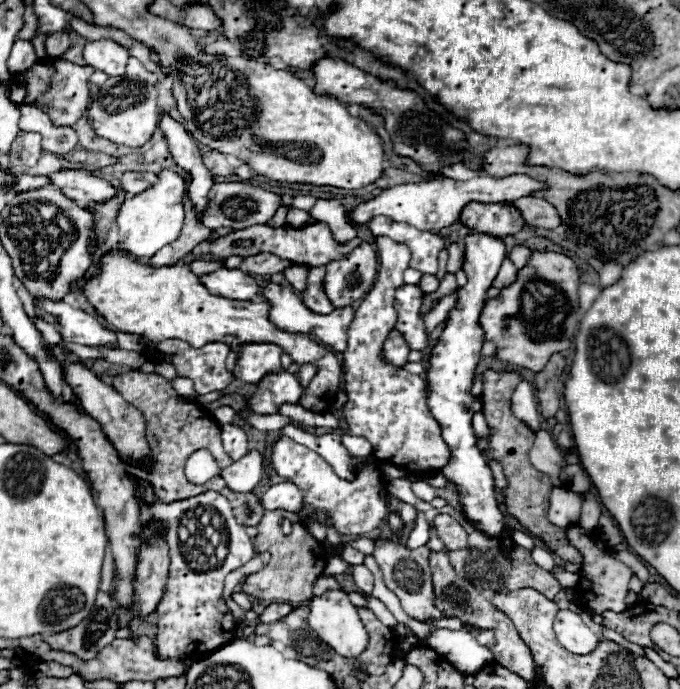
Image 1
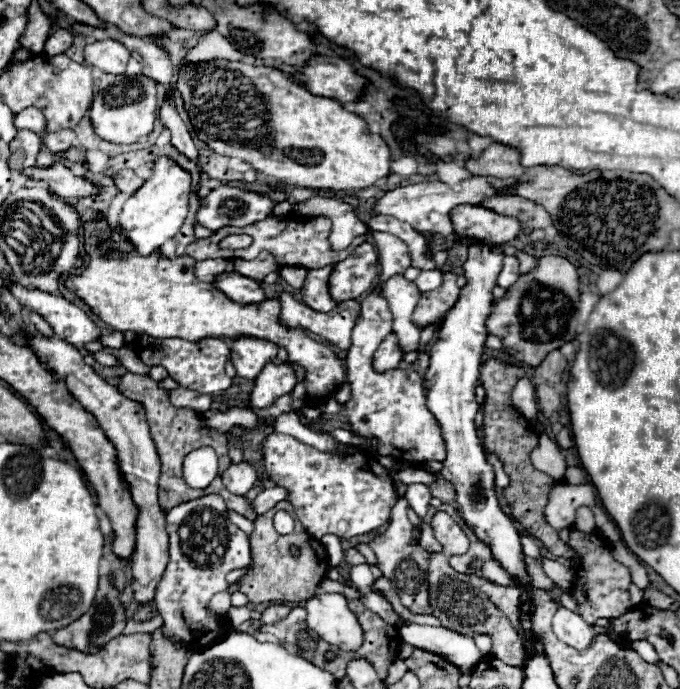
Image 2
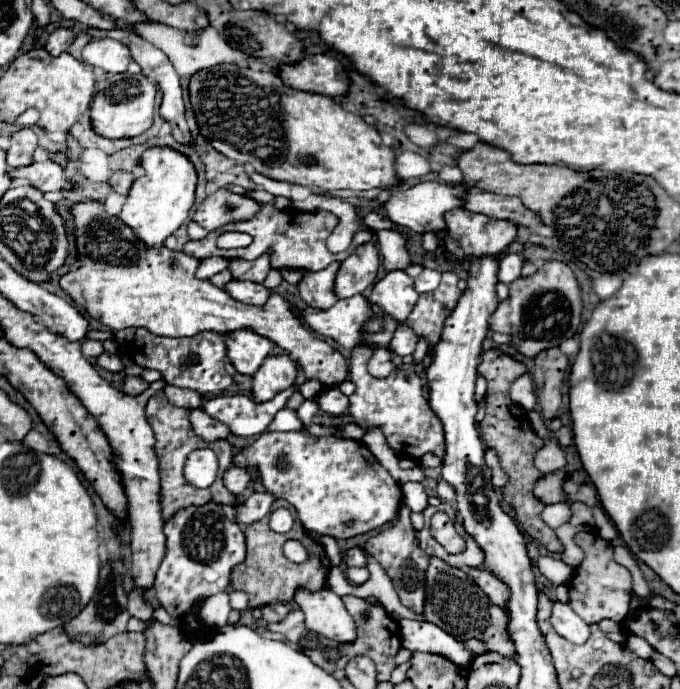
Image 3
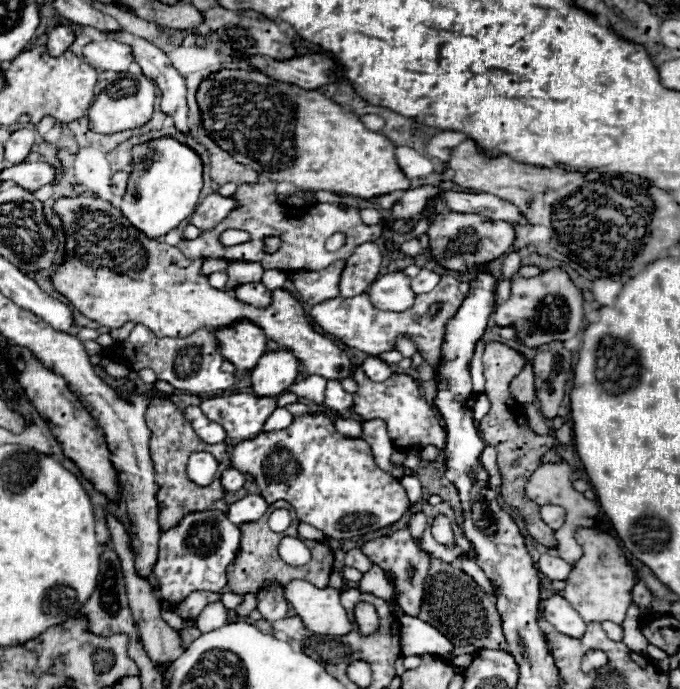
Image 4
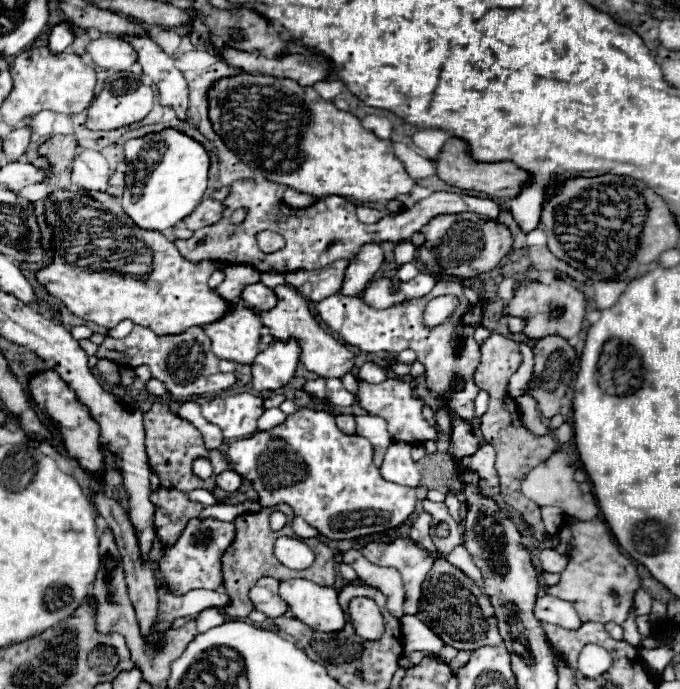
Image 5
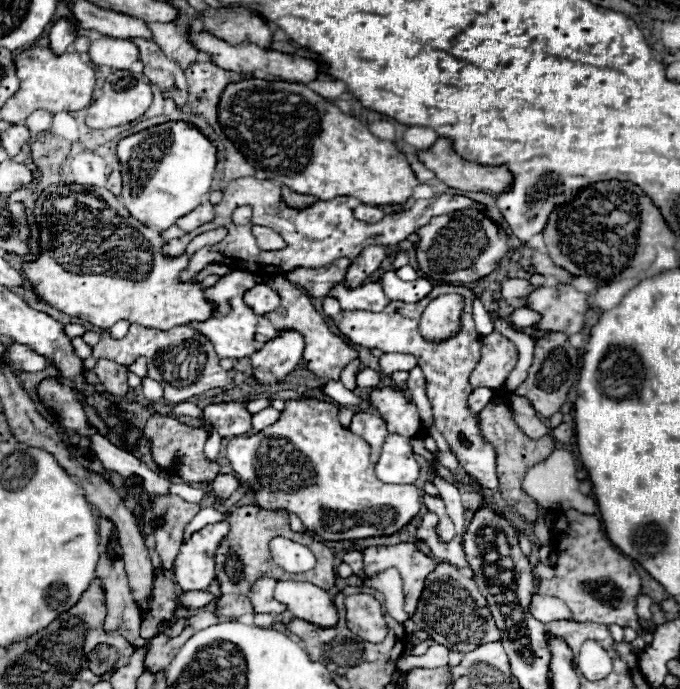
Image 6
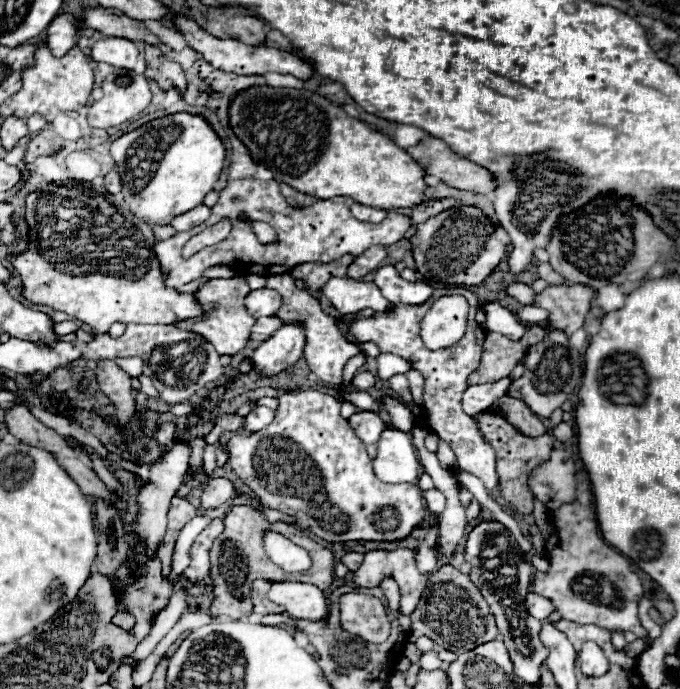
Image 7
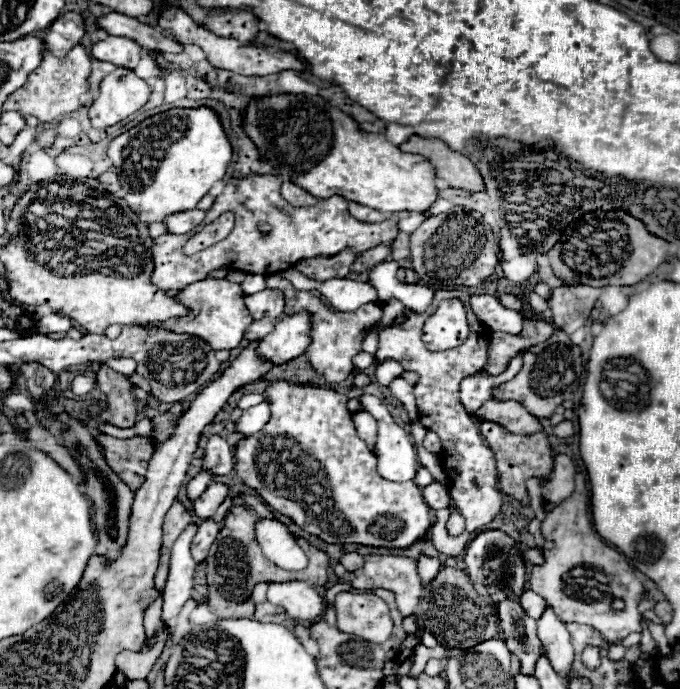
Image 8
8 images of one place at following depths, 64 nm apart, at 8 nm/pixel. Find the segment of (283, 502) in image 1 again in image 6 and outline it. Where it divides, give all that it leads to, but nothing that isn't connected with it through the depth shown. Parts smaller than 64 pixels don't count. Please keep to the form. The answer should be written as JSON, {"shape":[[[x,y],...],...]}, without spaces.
{"shape":[[[202,508],[202,510],[184,526],[182,544],[186,544],[186,542],[192,538],[194,532],[202,530],[204,526],[208,526],[208,524],[212,524],[212,522],[220,522],[220,520],[226,520],[226,516],[220,514],[220,512],[216,512],[216,510],[212,510],[212,508]]]}

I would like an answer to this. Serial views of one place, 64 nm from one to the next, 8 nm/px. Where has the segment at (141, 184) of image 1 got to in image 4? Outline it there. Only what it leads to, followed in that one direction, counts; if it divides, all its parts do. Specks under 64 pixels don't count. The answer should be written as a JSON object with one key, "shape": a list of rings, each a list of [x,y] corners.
{"shape":[[[116,172],[112,176],[112,194],[118,194],[122,196],[126,192],[126,180],[128,180],[128,172]]]}

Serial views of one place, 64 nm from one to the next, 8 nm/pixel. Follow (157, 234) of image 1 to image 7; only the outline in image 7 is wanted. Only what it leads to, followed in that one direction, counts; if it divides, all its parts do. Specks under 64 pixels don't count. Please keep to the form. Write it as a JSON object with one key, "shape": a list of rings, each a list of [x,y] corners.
{"shape":[[[176,112],[116,138],[110,146],[128,210],[150,226],[166,226],[178,214],[202,204],[222,174],[226,148],[204,116]]]}

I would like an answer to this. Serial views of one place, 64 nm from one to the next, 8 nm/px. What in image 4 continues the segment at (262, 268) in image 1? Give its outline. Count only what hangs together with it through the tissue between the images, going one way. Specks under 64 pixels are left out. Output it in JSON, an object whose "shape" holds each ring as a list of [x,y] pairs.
{"shape":[[[230,262],[228,268],[228,282],[224,286],[226,292],[234,292],[236,286],[242,284],[250,284],[250,282],[260,282],[264,270],[260,270],[260,266],[256,266],[256,262]]]}

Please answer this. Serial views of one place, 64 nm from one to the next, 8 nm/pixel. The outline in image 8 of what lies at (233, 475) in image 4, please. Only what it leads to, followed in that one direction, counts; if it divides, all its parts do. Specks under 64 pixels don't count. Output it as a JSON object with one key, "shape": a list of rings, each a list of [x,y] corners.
{"shape":[[[222,482],[208,486],[208,490],[194,502],[194,516],[204,518],[200,522],[206,522],[206,520],[214,518],[216,508],[224,502],[226,496],[228,496],[228,488]]]}

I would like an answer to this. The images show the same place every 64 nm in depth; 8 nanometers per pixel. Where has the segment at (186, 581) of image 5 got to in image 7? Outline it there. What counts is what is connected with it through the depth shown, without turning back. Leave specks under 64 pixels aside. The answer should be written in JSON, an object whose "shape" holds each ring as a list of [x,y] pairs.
{"shape":[[[214,518],[194,540],[192,548],[190,548],[190,558],[192,564],[190,568],[184,572],[184,578],[188,582],[194,582],[198,578],[206,578],[208,570],[210,570],[210,548],[214,544],[214,540],[220,536],[220,532],[224,530],[224,522],[221,518]]]}

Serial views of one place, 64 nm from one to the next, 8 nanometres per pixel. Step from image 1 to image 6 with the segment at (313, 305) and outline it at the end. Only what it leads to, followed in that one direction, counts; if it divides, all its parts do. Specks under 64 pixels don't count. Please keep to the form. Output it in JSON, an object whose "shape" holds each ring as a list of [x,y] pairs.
{"shape":[[[340,258],[338,262],[332,262],[332,266],[292,270],[292,274],[286,274],[286,278],[298,284],[308,296],[318,298],[318,296],[328,296],[332,284],[344,280],[348,266],[350,266],[350,258]]]}

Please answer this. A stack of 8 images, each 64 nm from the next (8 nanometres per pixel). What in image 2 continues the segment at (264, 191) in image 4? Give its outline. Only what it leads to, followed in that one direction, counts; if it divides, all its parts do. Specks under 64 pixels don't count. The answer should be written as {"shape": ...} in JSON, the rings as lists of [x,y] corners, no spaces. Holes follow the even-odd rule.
{"shape":[[[270,214],[268,218],[260,220],[260,222],[254,222],[250,226],[244,226],[244,228],[236,228],[236,226],[224,226],[220,230],[216,230],[212,236],[208,238],[202,238],[202,240],[196,240],[192,244],[186,246],[186,254],[196,258],[196,260],[206,260],[206,258],[244,258],[244,260],[254,260],[260,252],[270,252],[274,254],[276,258],[276,264],[278,266],[298,266],[298,268],[308,268],[308,270],[318,270],[318,268],[324,268],[328,264],[336,264],[344,258],[348,258],[356,246],[360,246],[362,242],[366,242],[366,236],[356,236],[354,242],[342,250],[342,252],[334,252],[330,250],[330,244],[328,244],[328,234],[330,234],[330,228],[332,228],[332,222],[330,218],[326,216],[292,216],[288,214],[286,218],[276,218],[276,214]],[[228,234],[248,234],[254,238],[252,246],[248,248],[242,248],[242,250],[222,250],[218,248],[218,242],[228,236]]]}

